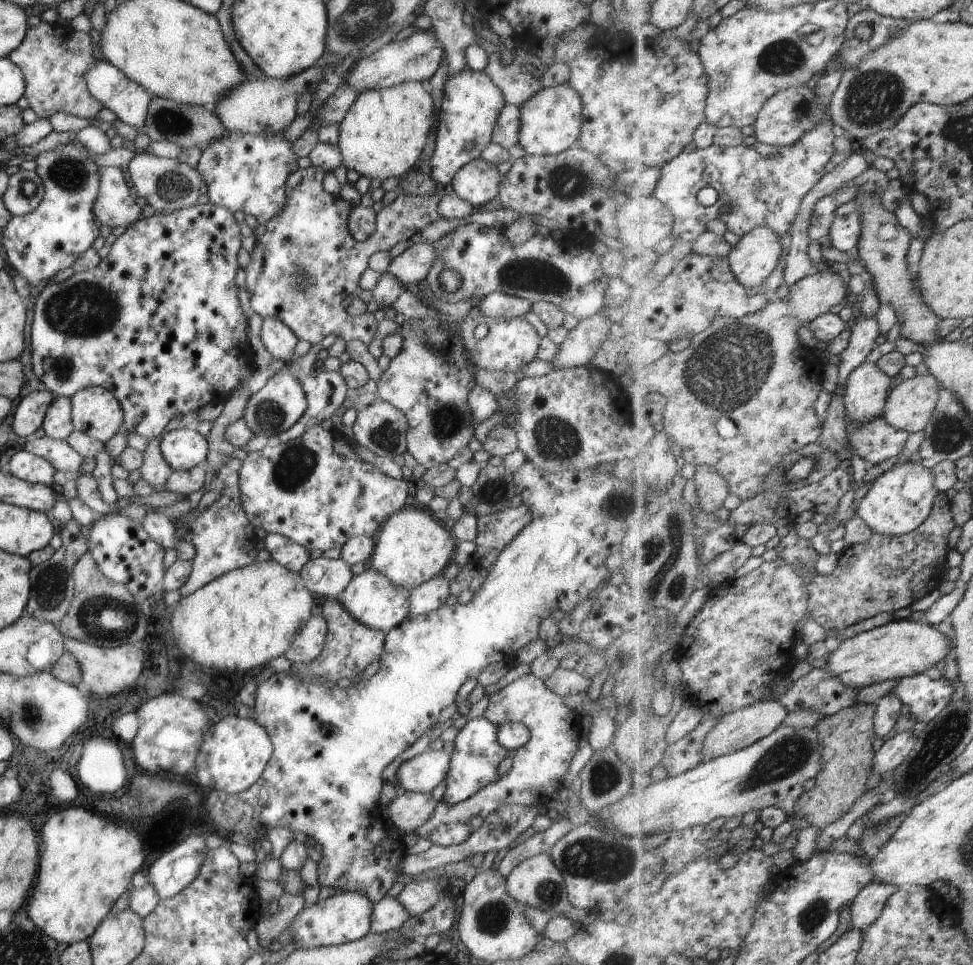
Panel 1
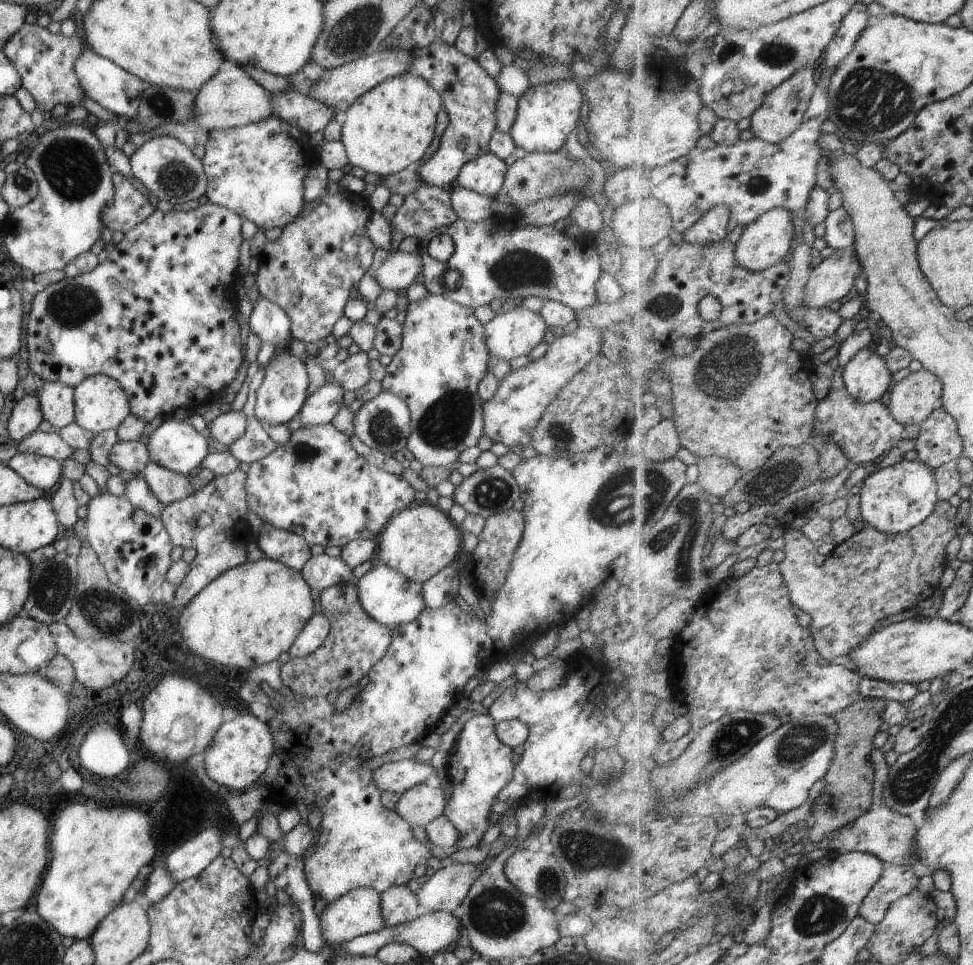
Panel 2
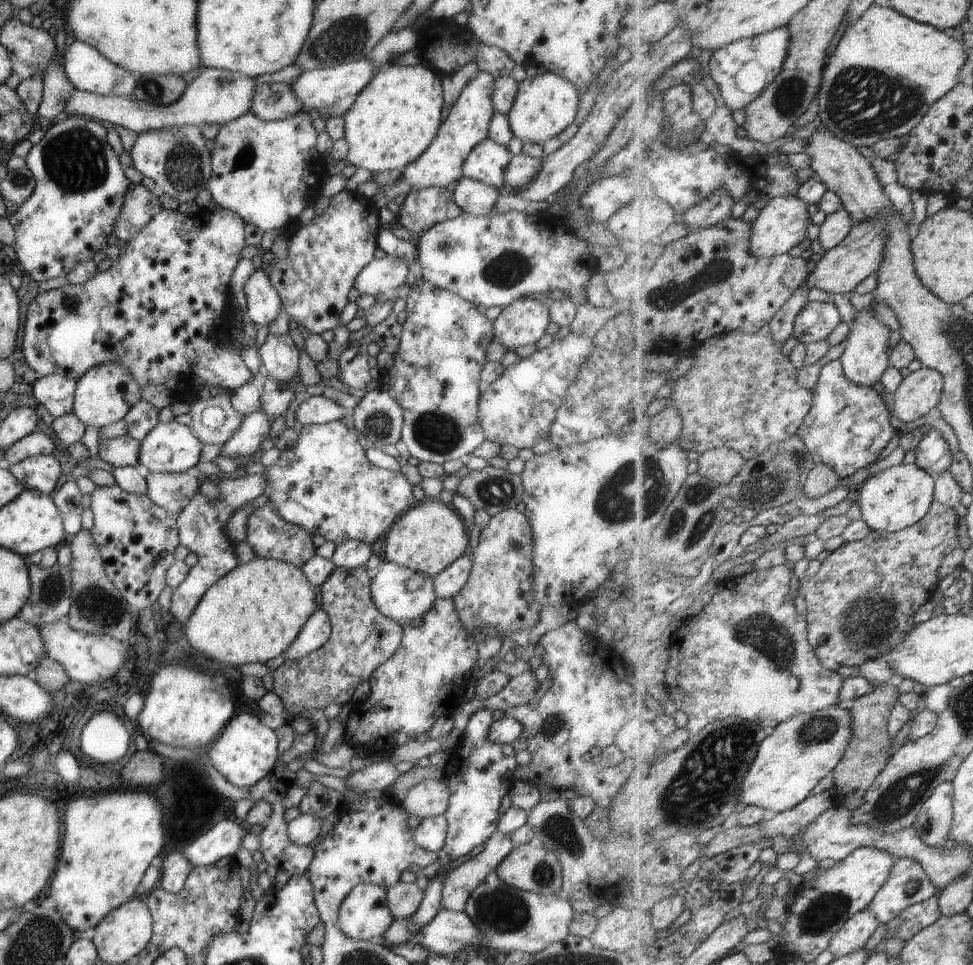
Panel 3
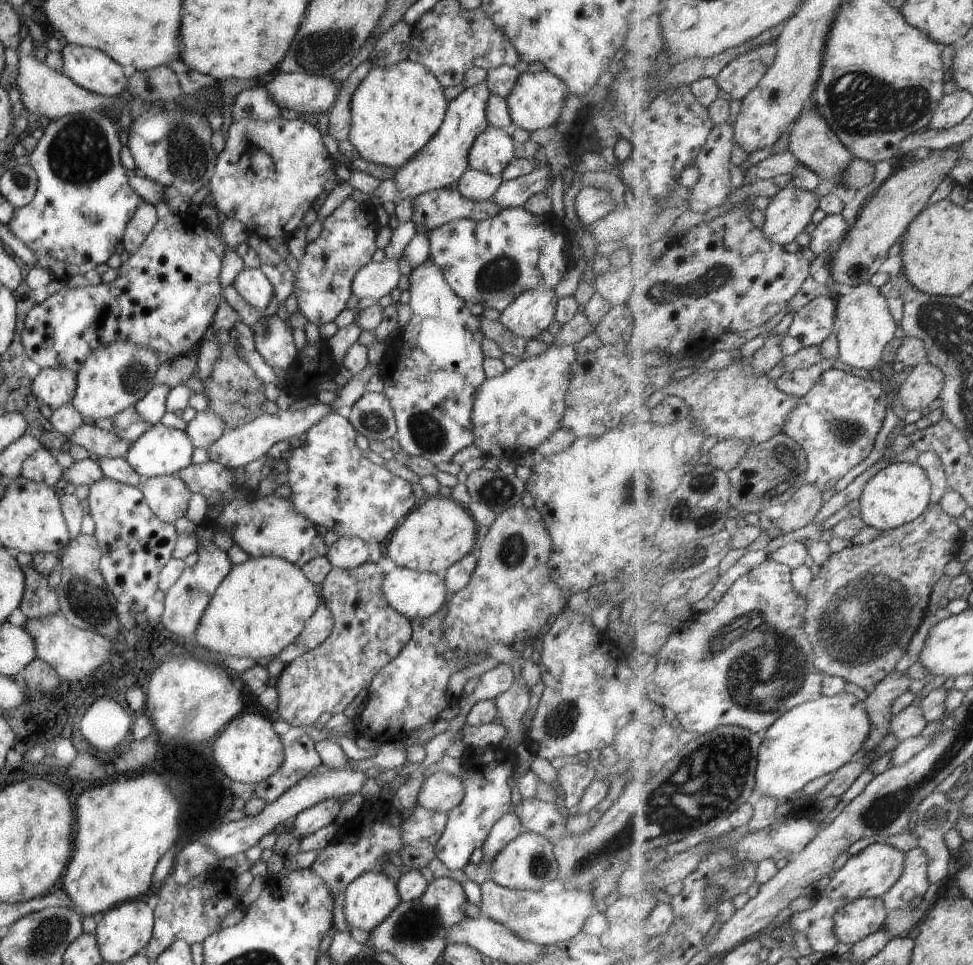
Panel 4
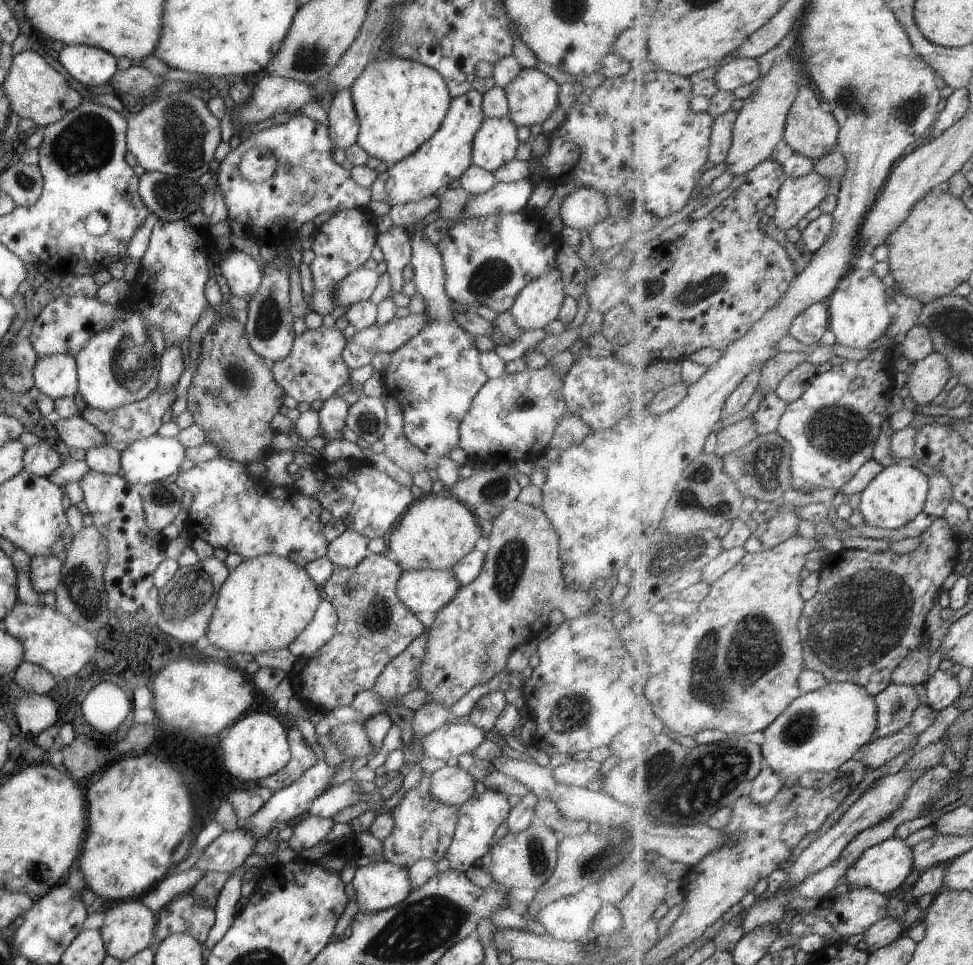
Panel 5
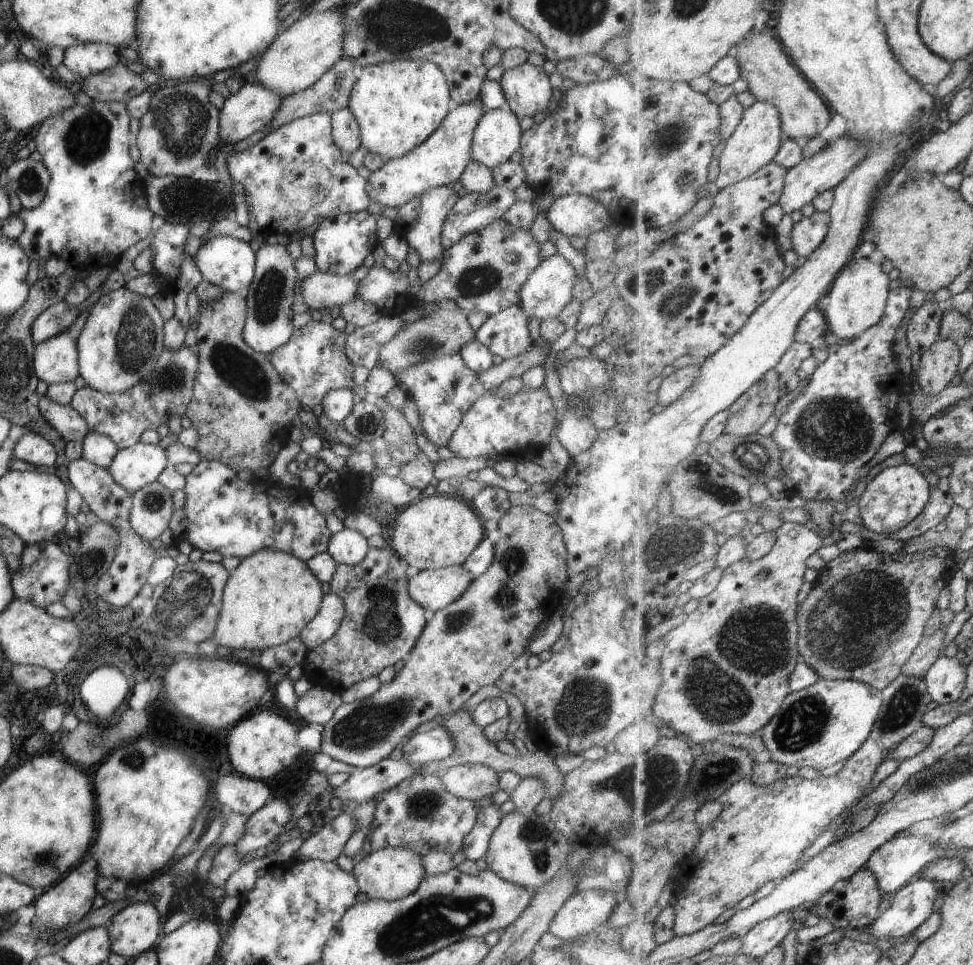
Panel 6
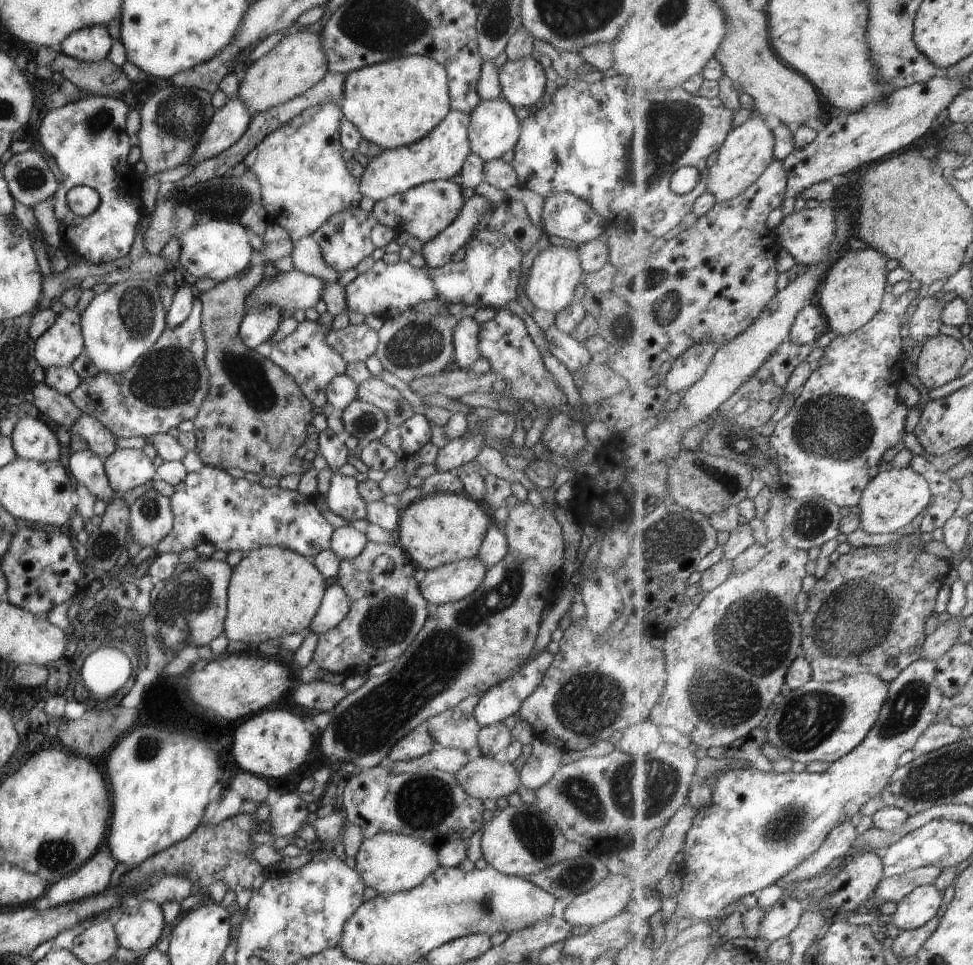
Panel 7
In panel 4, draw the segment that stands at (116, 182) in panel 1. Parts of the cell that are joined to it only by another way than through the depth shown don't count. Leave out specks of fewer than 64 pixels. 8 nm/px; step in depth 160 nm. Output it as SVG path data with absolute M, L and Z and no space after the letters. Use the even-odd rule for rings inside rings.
M140 199L133 216L129 218L127 224L125 224L125 230L123 230L122 243L124 250L131 254L141 242L145 239L145 236L149 234L153 224L157 222L157 218L162 209L153 204L149 204L145 200Z

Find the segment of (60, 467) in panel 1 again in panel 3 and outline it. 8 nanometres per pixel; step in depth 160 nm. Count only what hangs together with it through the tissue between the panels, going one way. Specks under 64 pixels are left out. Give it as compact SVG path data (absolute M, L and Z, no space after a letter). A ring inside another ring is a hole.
M33 430L22 439L13 443L4 450L3 460L8 466L18 463L20 460L36 454L51 454L54 449L54 440L41 430Z

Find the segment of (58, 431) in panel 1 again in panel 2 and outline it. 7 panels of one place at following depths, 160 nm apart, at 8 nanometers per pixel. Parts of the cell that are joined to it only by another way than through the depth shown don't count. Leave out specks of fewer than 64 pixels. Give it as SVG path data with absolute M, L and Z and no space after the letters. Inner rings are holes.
M44 381L37 392L42 418L56 430L69 424L74 418L73 391L69 385Z

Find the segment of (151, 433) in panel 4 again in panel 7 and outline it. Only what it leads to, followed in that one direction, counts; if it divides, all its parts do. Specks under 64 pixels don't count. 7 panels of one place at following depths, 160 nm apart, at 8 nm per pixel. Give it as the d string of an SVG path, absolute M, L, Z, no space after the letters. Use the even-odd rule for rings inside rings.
M115 449L107 454L104 471L115 495L152 480L155 469L139 449Z

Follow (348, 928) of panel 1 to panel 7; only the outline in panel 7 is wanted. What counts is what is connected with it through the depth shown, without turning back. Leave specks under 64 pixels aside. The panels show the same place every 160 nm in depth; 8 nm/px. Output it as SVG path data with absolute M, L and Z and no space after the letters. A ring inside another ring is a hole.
M381 831L369 838L363 838L354 856L355 870L364 882L378 893L393 894L417 886L422 880L440 866L437 847L401 833Z

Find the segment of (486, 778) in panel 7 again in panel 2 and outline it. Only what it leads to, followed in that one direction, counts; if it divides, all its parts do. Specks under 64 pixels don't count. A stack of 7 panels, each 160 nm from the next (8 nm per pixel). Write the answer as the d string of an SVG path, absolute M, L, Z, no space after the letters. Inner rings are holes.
M419 783L404 790L397 800L394 810L401 820L413 826L425 826L434 818L444 814L446 799L438 788Z

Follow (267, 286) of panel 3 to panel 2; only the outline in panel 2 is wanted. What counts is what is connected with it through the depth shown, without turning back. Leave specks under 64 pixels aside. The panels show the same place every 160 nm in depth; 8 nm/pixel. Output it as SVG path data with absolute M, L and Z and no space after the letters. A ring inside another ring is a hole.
M261 294L253 302L252 311L248 316L248 326L250 332L256 334L262 342L273 342L275 346L291 337L287 314Z

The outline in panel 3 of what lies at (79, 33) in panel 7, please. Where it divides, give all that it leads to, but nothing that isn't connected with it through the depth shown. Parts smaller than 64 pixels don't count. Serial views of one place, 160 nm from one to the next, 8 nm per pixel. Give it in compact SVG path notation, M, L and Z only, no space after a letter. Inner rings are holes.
M74 40L62 54L65 76L75 89L89 91L96 95L127 96L137 84L136 75L108 61L97 49Z

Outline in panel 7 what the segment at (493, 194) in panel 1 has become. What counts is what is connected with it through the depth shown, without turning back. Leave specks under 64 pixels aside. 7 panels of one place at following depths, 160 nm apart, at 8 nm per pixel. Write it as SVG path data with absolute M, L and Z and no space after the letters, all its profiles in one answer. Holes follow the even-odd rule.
M501 96L480 98L468 115L470 150L483 162L499 159L517 140L520 122L513 113L513 107Z

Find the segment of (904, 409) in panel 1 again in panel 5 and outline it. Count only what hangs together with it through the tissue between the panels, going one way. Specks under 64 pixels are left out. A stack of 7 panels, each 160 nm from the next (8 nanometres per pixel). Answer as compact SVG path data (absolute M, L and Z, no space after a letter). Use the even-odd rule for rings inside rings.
M933 351L927 358L916 363L909 373L909 398L913 398L917 405L931 404L945 390L953 374L948 358Z

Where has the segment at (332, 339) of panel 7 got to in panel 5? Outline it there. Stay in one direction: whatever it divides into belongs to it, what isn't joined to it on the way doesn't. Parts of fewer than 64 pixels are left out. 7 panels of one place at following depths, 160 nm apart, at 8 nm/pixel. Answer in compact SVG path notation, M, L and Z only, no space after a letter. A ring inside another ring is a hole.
M424 310L405 317L393 317L387 324L387 327L380 327L373 323L346 338L341 356L351 371L369 365L375 352L391 354L413 338L426 325L426 312Z

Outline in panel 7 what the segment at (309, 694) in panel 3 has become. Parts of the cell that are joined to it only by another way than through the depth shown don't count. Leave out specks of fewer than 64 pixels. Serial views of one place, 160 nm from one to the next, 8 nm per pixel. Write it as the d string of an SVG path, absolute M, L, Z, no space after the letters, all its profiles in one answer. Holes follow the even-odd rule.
M367 541L357 556L340 560L337 584L347 593L350 607L341 622L318 636L311 658L323 670L342 674L344 678L365 675L372 666L397 658L413 642L428 615L425 611L428 602L421 596L418 584L413 579L415 570L415 566L397 544L391 546Z

